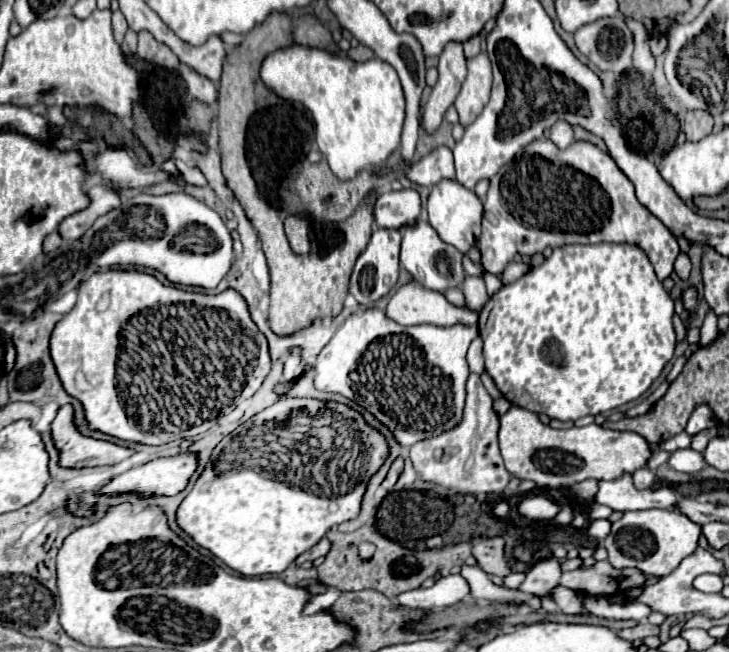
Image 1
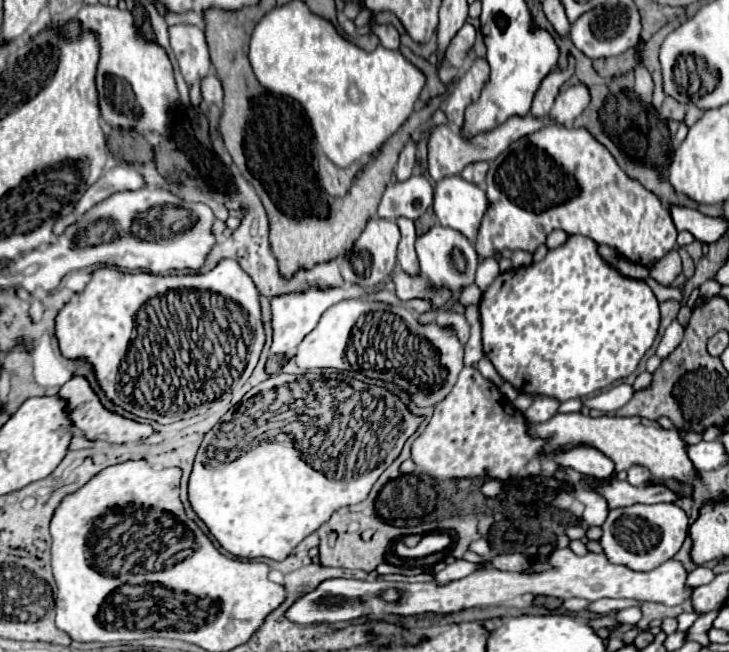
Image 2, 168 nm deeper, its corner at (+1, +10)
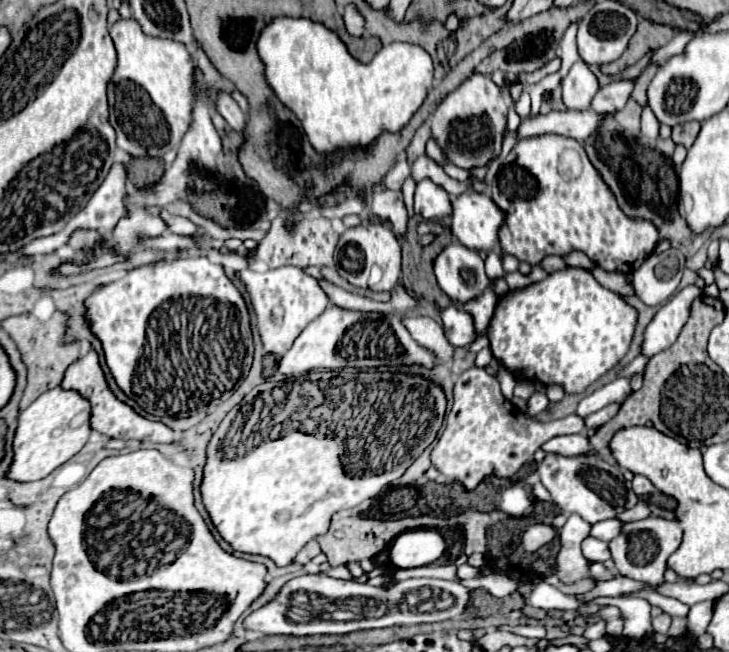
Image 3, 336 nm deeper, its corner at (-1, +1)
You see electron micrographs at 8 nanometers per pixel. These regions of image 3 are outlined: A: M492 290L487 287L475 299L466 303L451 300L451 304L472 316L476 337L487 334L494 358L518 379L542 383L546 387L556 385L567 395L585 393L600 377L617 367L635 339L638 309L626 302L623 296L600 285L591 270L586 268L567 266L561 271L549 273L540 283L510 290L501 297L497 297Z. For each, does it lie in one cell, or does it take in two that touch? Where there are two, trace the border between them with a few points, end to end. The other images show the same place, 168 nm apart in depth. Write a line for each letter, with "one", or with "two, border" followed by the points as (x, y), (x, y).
A: two, border (497, 297), (493, 312), (486, 326), (487, 333)

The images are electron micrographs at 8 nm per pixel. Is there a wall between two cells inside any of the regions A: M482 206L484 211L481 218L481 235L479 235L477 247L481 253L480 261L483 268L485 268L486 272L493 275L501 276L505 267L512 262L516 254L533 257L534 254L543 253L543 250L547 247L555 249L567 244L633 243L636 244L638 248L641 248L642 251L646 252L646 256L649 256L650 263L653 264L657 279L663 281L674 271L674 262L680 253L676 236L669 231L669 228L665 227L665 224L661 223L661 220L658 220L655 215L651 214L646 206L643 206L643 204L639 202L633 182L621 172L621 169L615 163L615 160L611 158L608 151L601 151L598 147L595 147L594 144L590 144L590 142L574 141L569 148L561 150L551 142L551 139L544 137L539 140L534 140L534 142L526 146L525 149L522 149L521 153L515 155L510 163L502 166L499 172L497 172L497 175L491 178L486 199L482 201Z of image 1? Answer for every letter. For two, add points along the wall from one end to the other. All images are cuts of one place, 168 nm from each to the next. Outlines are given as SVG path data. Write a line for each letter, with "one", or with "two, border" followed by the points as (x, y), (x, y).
A: one

